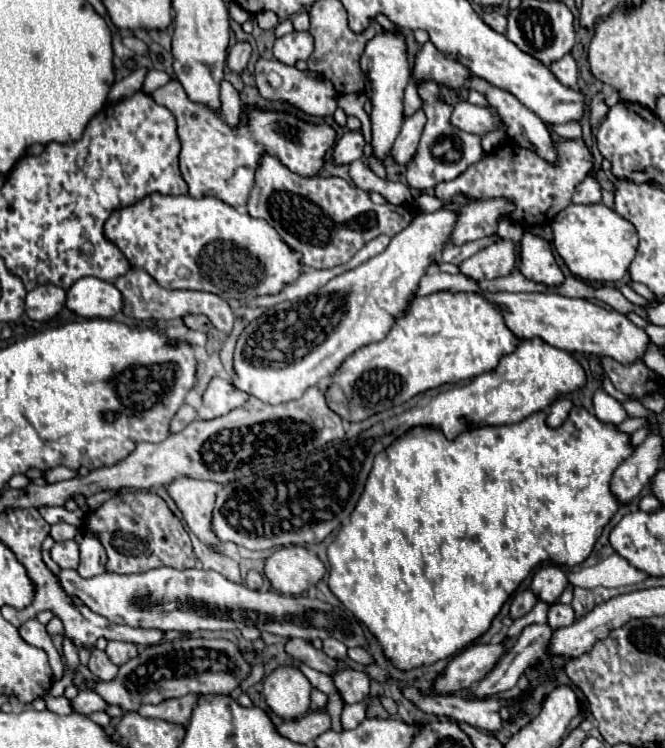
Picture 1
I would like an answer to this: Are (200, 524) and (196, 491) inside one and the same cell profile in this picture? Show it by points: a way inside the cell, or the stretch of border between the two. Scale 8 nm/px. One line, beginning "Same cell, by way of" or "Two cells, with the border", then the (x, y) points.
Same cell, by way of (197, 516)

